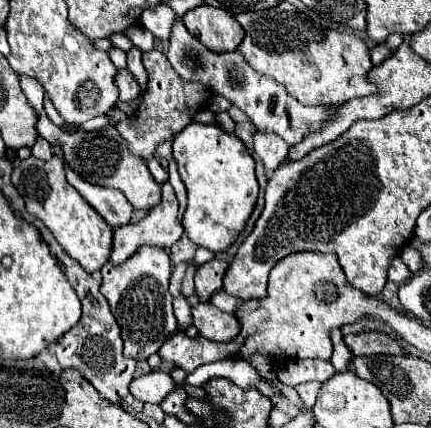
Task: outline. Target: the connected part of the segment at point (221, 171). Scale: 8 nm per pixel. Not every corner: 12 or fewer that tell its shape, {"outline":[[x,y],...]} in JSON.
{"outline":[[190,122],[174,138],[184,232],[228,250],[260,188],[236,134]]}

